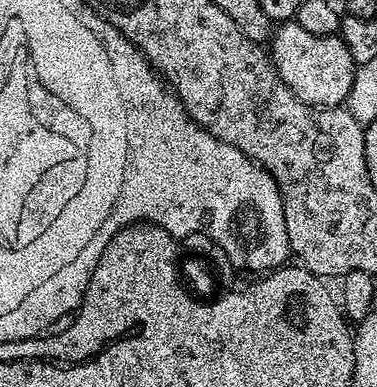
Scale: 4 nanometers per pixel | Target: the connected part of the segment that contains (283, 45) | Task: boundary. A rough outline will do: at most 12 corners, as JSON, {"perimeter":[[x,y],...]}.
{"perimeter":[[282,22],[267,46],[303,104],[337,108],[357,75],[339,36]]}

